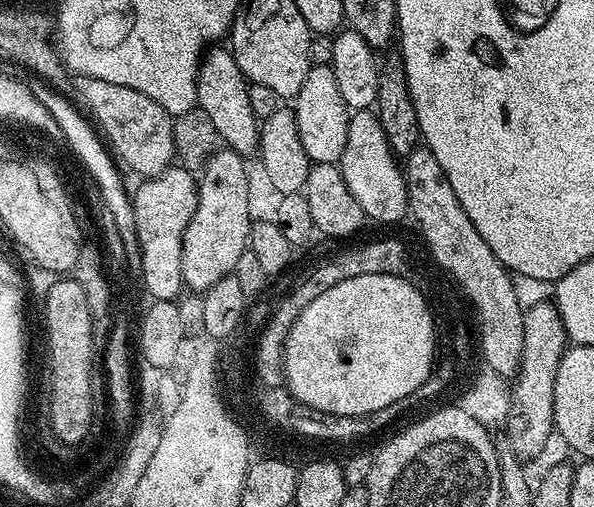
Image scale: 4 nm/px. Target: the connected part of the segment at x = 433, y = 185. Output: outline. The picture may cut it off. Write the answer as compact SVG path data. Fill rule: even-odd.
M425 145L416 146L413 152L402 163L403 178L407 181L407 204L413 205L419 221L426 230L427 238L431 239L431 246L434 246L435 254L438 254L439 261L444 266L448 266L459 275L462 282L470 291L471 297L475 298L475 303L479 306L480 314L483 315L483 344L486 346L485 357L489 364L499 367L504 373L510 373L514 369L515 362L518 362L520 329L523 326L523 316L525 313L524 303L519 303L519 294L515 291L512 275L506 266L500 264L497 256L481 240L477 228L473 228L473 220L465 216L465 208L461 208L461 200L457 200L457 192L453 192L453 187L449 184L449 179L445 177L445 172L441 168L441 163L437 161L437 156Z

